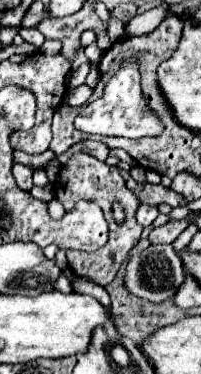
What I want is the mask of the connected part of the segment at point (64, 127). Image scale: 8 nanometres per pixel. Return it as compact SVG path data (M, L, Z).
M59 107L53 115L53 141L51 141L51 151L55 155L67 151L71 145L91 139L91 135L81 133L73 127L73 119L79 115L81 107Z

